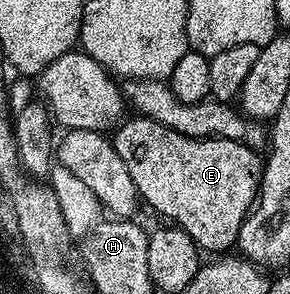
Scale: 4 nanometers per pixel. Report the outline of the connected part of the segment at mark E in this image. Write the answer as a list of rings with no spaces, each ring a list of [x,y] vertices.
[[[134,117],[130,122],[122,121],[116,127],[117,135],[112,135],[111,141],[115,152],[119,152],[119,156],[127,164],[127,172],[131,172],[131,180],[144,205],[146,202],[151,209],[170,218],[168,221],[185,230],[202,251],[232,251],[237,245],[239,230],[243,228],[245,219],[249,217],[259,198],[263,162],[260,157],[257,159],[258,151],[235,139],[192,138],[165,127],[155,119]]]

